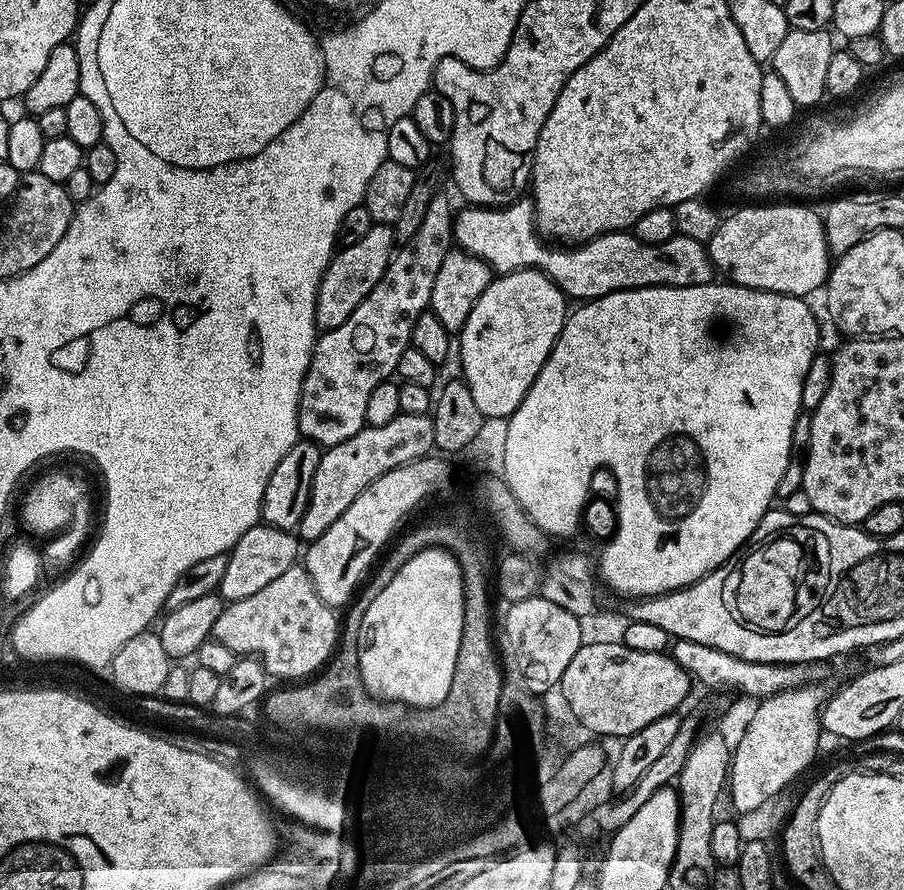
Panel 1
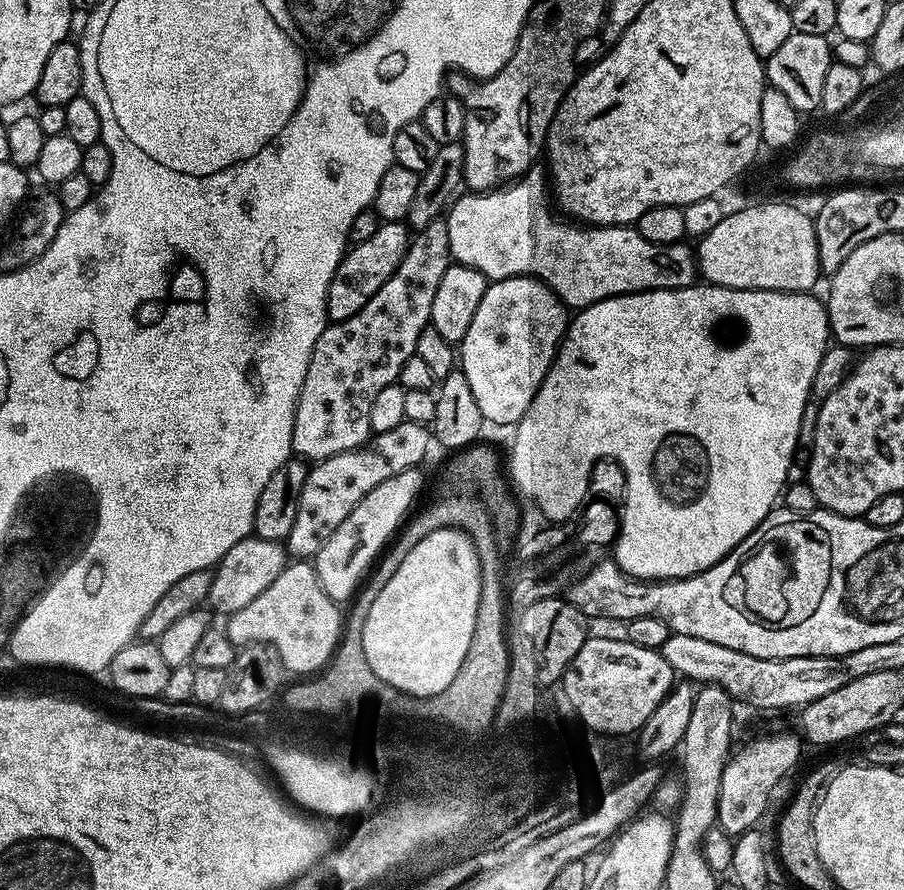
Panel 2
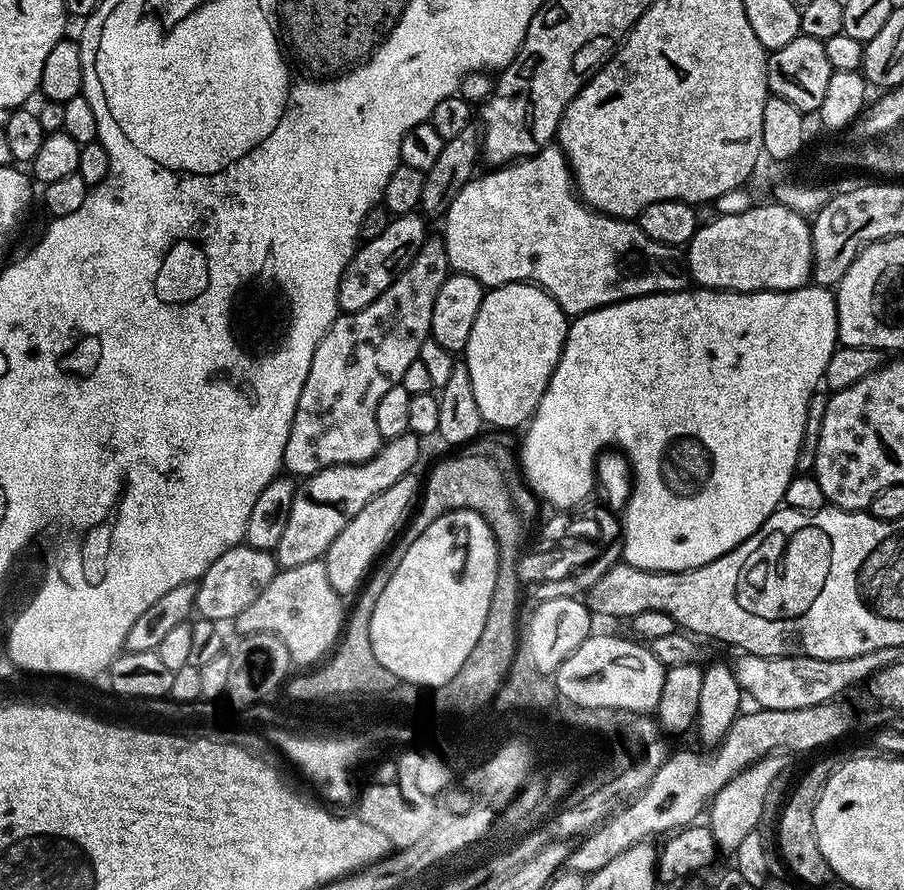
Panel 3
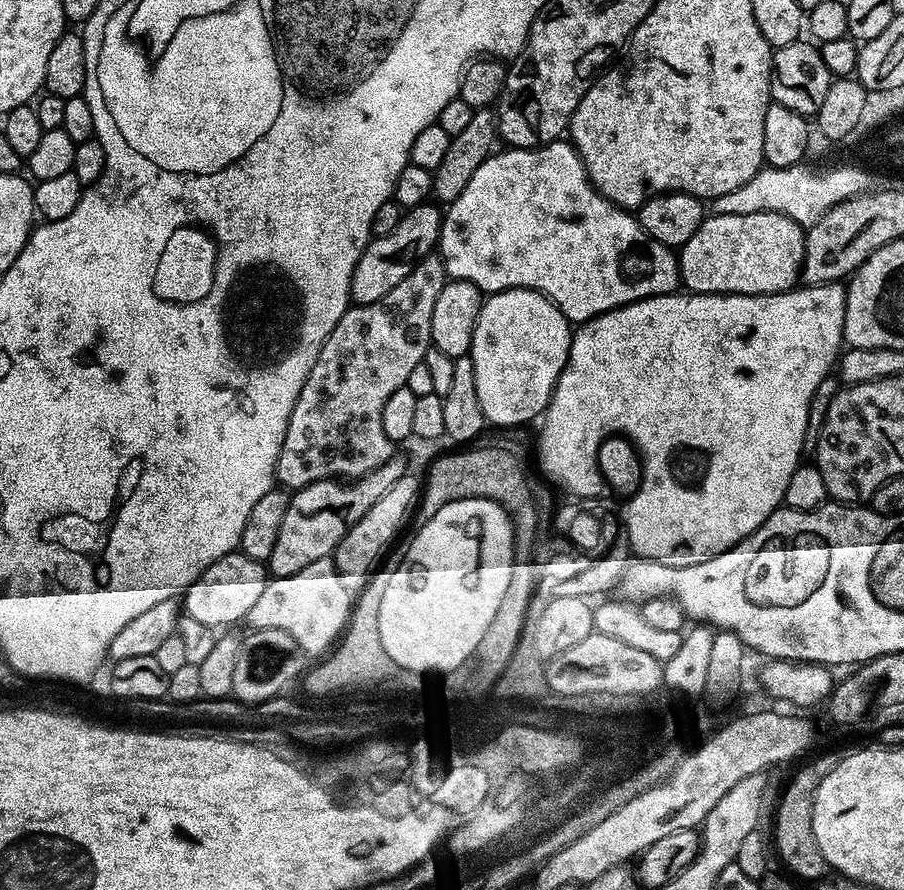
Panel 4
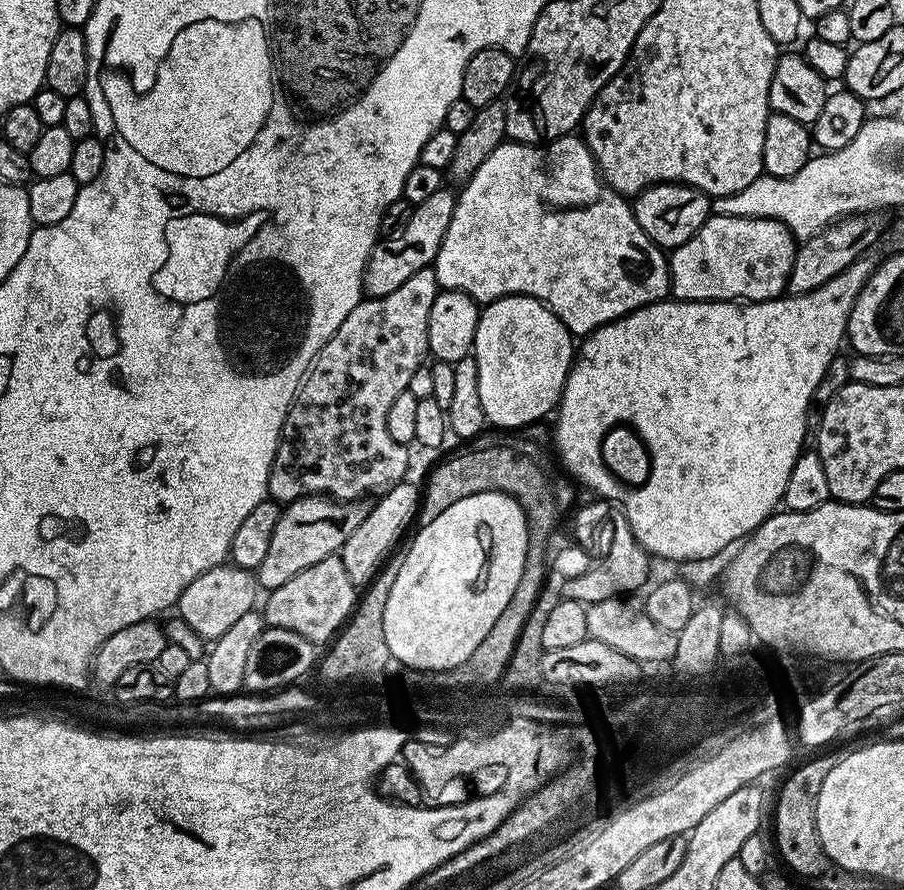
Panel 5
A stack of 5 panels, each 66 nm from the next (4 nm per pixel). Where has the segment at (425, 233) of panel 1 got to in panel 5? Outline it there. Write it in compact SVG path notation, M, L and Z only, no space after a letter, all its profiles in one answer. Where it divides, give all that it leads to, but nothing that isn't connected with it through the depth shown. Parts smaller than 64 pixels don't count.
M429 266L418 270L418 274L410 274L410 278L406 278L398 290L390 290L390 294L361 299L360 304L346 314L346 322L334 330L330 342L322 346L312 361L312 367L301 380L300 389L286 414L268 479L271 499L284 506L293 500L301 500L303 496L317 494L331 496L333 500L363 501L367 492L379 493L407 477L404 475L408 472L409 449L390 438L390 430L386 430L386 414L390 414L394 398L408 391L414 370L421 368L429 355L430 306L434 306L439 291L441 286L436 281L436 269Z

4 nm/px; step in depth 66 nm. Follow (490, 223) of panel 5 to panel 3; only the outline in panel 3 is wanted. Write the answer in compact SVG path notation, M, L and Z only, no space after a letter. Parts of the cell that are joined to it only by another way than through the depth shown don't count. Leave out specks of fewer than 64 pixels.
M549 146L543 148L542 151L536 152L533 156L525 156L513 163L503 166L493 167L492 172L477 175L466 186L462 186L462 190L458 190L458 194L454 198L454 202L450 202L448 211L442 217L444 223L444 232L442 231L442 239L446 246L446 254L448 255L448 266L453 273L461 272L470 278L474 278L485 289L500 288L504 284L518 284L527 282L529 284L537 284L544 291L549 292L558 302L558 306L564 311L565 316L575 318L586 314L595 308L601 308L607 304L617 304L619 300L629 300L635 296L649 296L655 292L679 292L687 289L690 284L687 267L683 263L676 261L676 256L671 247L667 244L659 244L650 239L642 229L639 223L633 222L628 218L617 218L614 216L605 216L602 212L594 212L587 207L583 200L580 199L572 178L572 169L568 166L568 160L564 157L564 151L558 146Z

